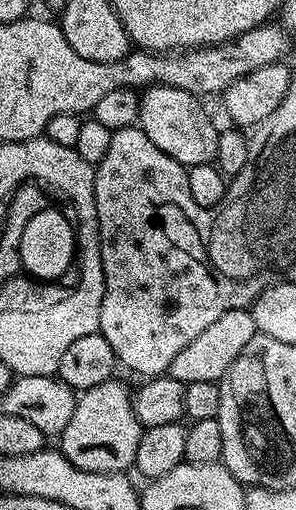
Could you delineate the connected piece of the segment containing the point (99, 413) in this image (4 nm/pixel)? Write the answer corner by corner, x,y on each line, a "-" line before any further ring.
110,378
107,382
94,388
88,388
78,395
75,414
71,414
71,422
67,422
67,426
61,431
59,450
76,468
81,468
85,472
124,473
129,470
125,468
132,469
134,467
133,459
139,450
142,431
141,424
137,421
137,415
133,409
131,388
120,384
117,378

